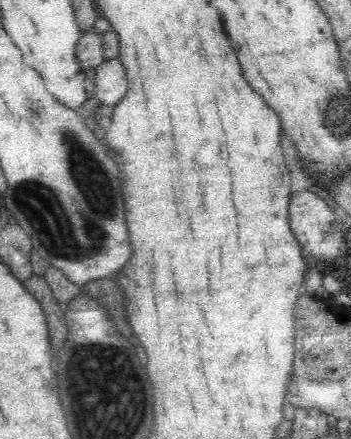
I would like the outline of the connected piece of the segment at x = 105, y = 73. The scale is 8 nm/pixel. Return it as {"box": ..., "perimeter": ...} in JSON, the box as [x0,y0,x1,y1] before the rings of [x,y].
{"box":[94,57,128,107],"perimeter":[[[119,57],[104,59],[94,75],[95,98],[101,106],[115,107],[128,90],[127,73]]]}

